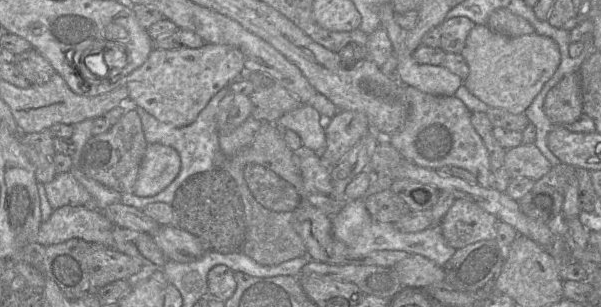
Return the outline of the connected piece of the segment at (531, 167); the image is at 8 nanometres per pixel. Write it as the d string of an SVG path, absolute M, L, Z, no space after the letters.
M520 144L506 150L504 164L511 179L530 178L534 181L538 181L553 168L535 144Z

